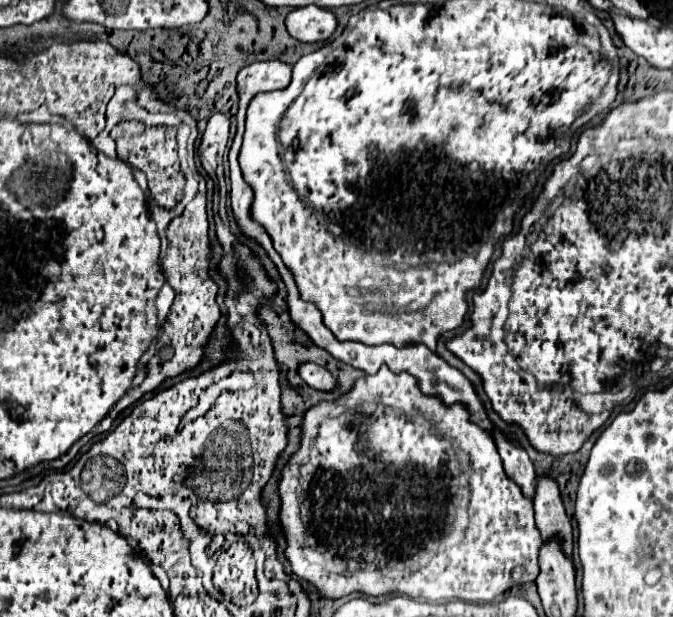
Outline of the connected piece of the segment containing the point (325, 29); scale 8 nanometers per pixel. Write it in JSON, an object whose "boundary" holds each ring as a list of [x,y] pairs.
{"boundary":[[[303,6],[295,8],[285,18],[287,32],[301,42],[319,42],[327,40],[335,32],[335,16],[333,12],[319,6]]]}

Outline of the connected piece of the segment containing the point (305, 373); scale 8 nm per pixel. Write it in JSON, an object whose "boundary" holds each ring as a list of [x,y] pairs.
{"boundary":[[[305,362],[301,364],[301,368],[297,368],[297,374],[311,386],[311,388],[317,388],[317,390],[333,390],[335,388],[335,378],[321,366],[317,364],[311,364],[311,362]]]}

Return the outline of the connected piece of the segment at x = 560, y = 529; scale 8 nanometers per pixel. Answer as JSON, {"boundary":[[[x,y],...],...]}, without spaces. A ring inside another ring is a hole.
{"boundary":[[[549,474],[535,476],[533,502],[535,502],[535,520],[541,536],[543,538],[561,536],[563,550],[567,552],[567,556],[571,556],[571,546],[573,546],[571,522],[565,514],[559,486],[557,486],[557,480],[553,480],[553,476]]]}

